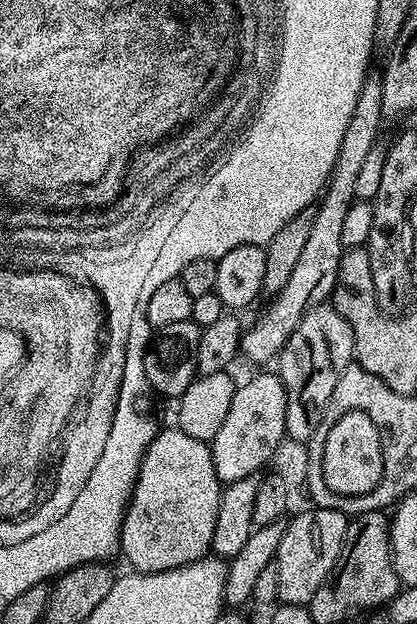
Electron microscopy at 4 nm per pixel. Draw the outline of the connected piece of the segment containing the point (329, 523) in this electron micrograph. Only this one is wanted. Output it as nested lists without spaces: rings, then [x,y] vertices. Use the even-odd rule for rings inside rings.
[[[310,509],[287,522],[287,531],[281,536],[279,550],[275,553],[274,561],[279,577],[279,602],[308,605],[313,596],[317,596],[317,588],[325,584],[333,564],[337,564],[337,556],[345,540],[348,515],[336,510]]]

